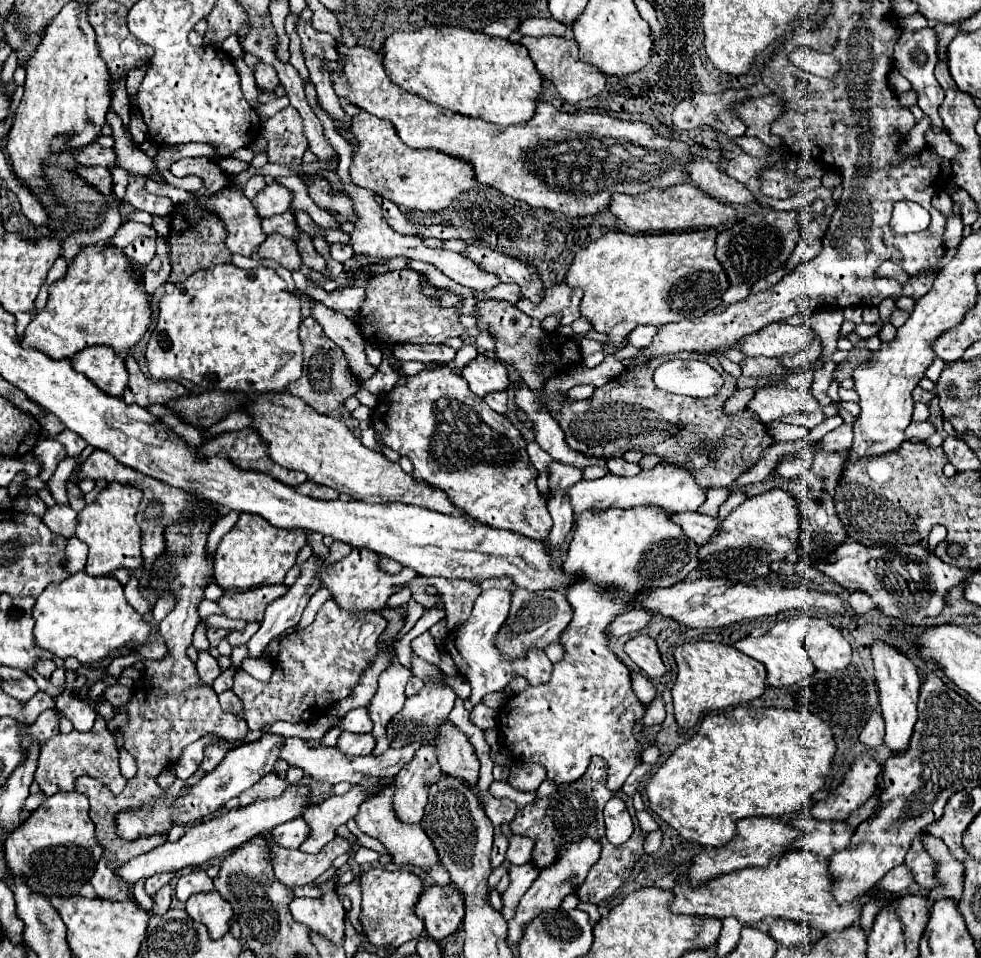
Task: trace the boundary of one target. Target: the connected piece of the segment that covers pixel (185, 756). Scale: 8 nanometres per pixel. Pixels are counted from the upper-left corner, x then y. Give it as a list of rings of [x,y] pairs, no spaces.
[[[206,736],[206,738],[200,738],[196,744],[190,744],[182,750],[182,758],[178,758],[178,762],[174,764],[174,772],[176,772],[178,779],[188,780],[200,768],[200,762],[204,756],[204,746],[210,740],[220,740],[220,738],[218,736]]]

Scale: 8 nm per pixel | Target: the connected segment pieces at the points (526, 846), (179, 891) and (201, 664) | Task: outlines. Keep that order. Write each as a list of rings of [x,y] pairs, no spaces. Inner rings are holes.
[[[512,834],[508,838],[506,860],[510,864],[528,864],[528,862],[532,862],[532,848],[534,848],[534,842],[530,838]]]
[[[194,870],[194,872],[190,872],[190,874],[178,878],[178,884],[176,884],[176,898],[178,898],[180,902],[186,902],[190,894],[210,892],[210,890],[214,890],[212,878],[210,878],[204,870]]]
[[[198,652],[198,662],[196,662],[196,672],[200,676],[200,680],[208,686],[212,686],[212,682],[220,676],[220,666],[216,662],[216,658],[212,658],[208,652]]]

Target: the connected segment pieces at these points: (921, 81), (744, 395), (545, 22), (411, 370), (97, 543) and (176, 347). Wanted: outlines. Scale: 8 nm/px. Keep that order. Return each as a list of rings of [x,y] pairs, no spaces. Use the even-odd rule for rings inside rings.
[[[922,28],[916,32],[904,32],[900,40],[894,46],[894,68],[910,80],[912,88],[918,92],[918,106],[924,110],[924,114],[930,116],[930,126],[944,130],[944,122],[938,114],[940,104],[944,102],[944,90],[934,78],[934,66],[936,66],[936,34],[932,28]]]
[[[744,388],[744,390],[736,390],[726,402],[724,402],[724,410],[728,412],[728,414],[738,414],[738,412],[742,412],[744,408],[746,408],[746,404],[748,404],[748,400],[754,396],[754,388]]]
[[[530,18],[520,24],[520,36],[564,36],[566,24],[556,22],[554,18]]]
[[[402,362],[400,372],[406,376],[414,376],[418,374],[422,368],[436,368],[436,364],[422,364],[422,362]]]
[[[110,482],[92,504],[88,504],[78,516],[76,536],[88,544],[90,554],[86,562],[86,574],[90,576],[108,576],[118,568],[138,570],[142,566],[142,530],[136,522],[138,506],[142,502],[142,492],[130,484]]]
[[[220,264],[214,266],[214,270],[200,270],[192,274],[188,280],[182,284],[174,286],[174,292],[164,294],[160,298],[160,310],[156,318],[156,328],[150,334],[148,346],[146,346],[146,360],[148,360],[148,370],[154,380],[190,380],[206,390],[220,390],[220,392],[282,392],[290,382],[296,382],[302,374],[302,346],[298,338],[302,314],[300,314],[300,304],[294,294],[286,290],[286,282],[272,270],[272,268],[256,268],[256,270],[242,270],[236,268],[234,264]]]

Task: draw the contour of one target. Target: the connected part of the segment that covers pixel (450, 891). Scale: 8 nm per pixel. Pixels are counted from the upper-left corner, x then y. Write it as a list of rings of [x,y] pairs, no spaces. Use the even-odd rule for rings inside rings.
[[[426,886],[416,902],[416,914],[426,920],[426,932],[436,942],[456,932],[464,918],[464,898],[456,886]]]

